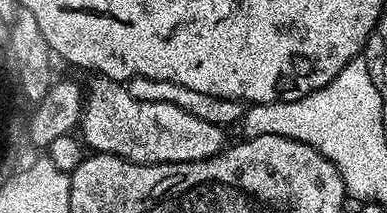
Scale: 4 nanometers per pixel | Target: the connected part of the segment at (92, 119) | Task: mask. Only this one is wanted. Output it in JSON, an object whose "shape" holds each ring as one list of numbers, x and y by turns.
{"shape":[[93,76,83,90,81,116,79,121,79,138,90,151,98,154,119,156,128,162,150,166,151,164,175,164,176,162,202,162,225,149,226,131,215,124,207,124,199,120,199,116,191,116,191,112,183,112,183,108,175,108,175,104,159,104,147,100,135,100,131,92,127,92,124,84]]}

